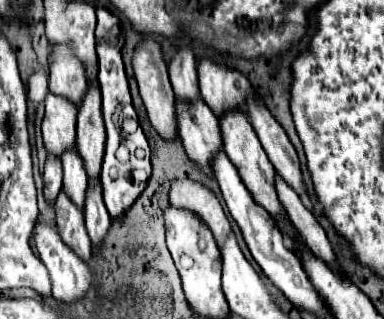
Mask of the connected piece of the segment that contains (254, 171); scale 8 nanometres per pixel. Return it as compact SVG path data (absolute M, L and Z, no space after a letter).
M235 110L235 112L225 114L219 122L221 122L221 132L223 132L225 154L227 154L229 160L235 164L235 168L237 168L237 172L239 172L243 184L245 184L247 190L251 192L255 204L259 204L261 208L265 208L265 210L269 212L269 216L275 220L275 224L277 224L277 228L281 230L281 234L285 234L287 238L291 238L293 244L299 244L299 242L301 242L301 236L299 236L299 232L295 230L293 222L289 220L287 210L283 208L283 204L281 204L279 198L277 198L277 190L275 190L275 168L273 168L273 164L269 162L265 150L261 148L261 142L259 142L259 138L257 138L253 126L249 124L247 116L245 116L243 112L237 112L237 110Z

